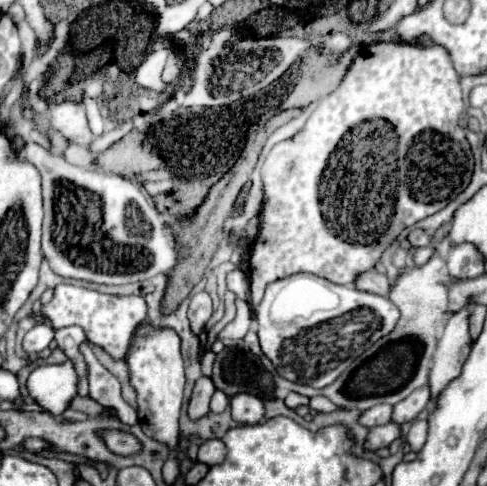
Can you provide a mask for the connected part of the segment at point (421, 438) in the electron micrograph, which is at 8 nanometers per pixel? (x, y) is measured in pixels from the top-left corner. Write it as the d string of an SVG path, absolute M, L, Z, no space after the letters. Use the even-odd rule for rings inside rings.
M415 420L411 424L411 430L409 430L409 434L407 434L405 440L409 442L409 446L411 446L413 452L419 452L423 448L426 442L427 430L428 423L426 420Z

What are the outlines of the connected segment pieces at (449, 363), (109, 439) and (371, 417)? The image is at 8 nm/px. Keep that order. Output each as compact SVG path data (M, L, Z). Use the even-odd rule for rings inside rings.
M469 308L457 310L457 314L449 316L449 322L437 340L437 350L433 356L433 368L431 368L431 396L433 400L439 396L439 392L461 374L461 368L469 356L471 350L471 336L469 336Z
M103 430L101 438L105 440L105 446L119 456L133 456L141 452L141 442L127 430Z
M381 404L379 408L373 406L373 408L365 410L361 422L363 422L365 426L369 426L369 428L371 428L371 426L381 426L381 424L391 422L391 414L393 414L393 406L391 406L391 404Z

